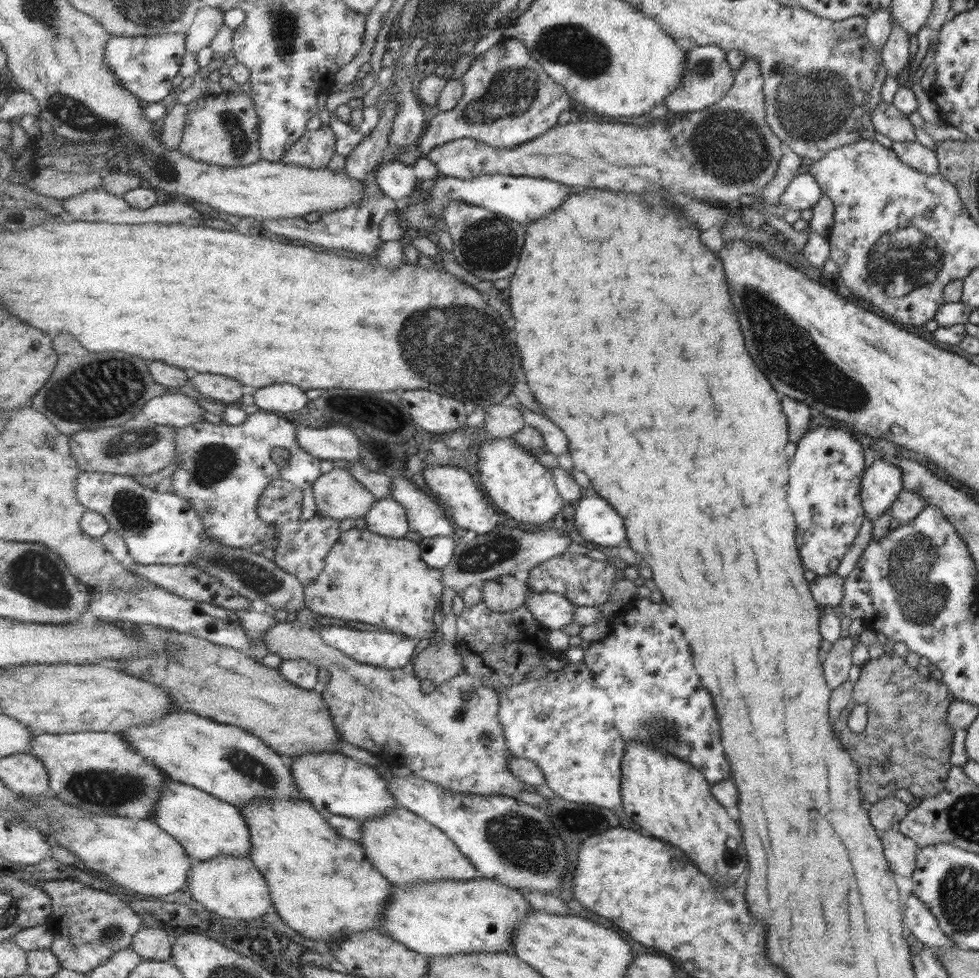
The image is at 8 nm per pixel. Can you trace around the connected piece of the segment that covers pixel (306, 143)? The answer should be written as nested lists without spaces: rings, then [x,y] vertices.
[[[329,125],[307,130],[307,133],[286,152],[281,163],[303,165],[305,168],[327,169],[331,158],[338,152],[337,138]]]

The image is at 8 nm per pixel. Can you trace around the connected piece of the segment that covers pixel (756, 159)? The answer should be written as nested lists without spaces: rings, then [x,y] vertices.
[[[745,59],[727,94],[710,107],[699,112],[673,113],[654,119],[646,126],[619,124],[609,118],[577,115],[572,122],[557,125],[539,139],[513,148],[493,148],[475,139],[458,139],[435,147],[428,157],[440,174],[471,180],[486,174],[532,176],[566,184],[574,189],[609,188],[615,192],[655,192],[667,190],[671,194],[687,194],[697,200],[713,198],[721,205],[731,205],[741,198],[756,196],[777,170],[781,142],[773,136],[765,119],[762,93],[762,74],[755,59]]]

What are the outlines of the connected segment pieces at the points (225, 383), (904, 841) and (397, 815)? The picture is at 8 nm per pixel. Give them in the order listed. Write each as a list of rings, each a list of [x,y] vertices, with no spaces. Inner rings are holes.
[[[192,372],[188,390],[198,391],[200,394],[222,401],[224,404],[239,402],[243,394],[251,392],[251,389],[236,378],[197,372]]]
[[[895,826],[881,832],[879,840],[883,847],[883,856],[892,874],[909,877],[914,869],[919,846],[897,832]]]
[[[397,807],[383,816],[362,821],[359,843],[375,868],[395,885],[406,887],[436,880],[471,880],[482,876],[446,832],[408,808]]]

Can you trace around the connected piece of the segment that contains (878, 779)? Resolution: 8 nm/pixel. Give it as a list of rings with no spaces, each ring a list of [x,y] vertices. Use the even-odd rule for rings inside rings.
[[[883,653],[882,655],[879,655],[879,658],[872,660],[869,659],[862,667],[860,667],[859,676],[857,680],[852,683],[850,699],[842,708],[840,715],[834,721],[830,722],[830,728],[837,737],[837,740],[842,744],[843,752],[847,752],[847,756],[849,756],[852,763],[856,766],[858,772],[858,789],[863,801],[873,803],[875,799],[891,797],[893,796],[892,792],[899,788],[903,788],[903,790],[907,790],[907,792],[910,792],[913,796],[920,798],[935,796],[944,788],[948,770],[952,767],[948,761],[951,756],[950,744],[952,742],[953,730],[953,726],[948,725],[946,722],[946,710],[953,699],[955,699],[954,696],[949,692],[947,686],[943,684],[943,681],[940,679],[930,678],[929,674],[926,676],[917,675],[917,671],[915,671],[914,668],[905,664],[904,657],[895,655],[895,653]],[[857,704],[863,704],[866,708],[866,725],[862,732],[854,733],[849,731],[847,728],[846,718],[849,716],[849,712],[851,712],[853,706],[857,706]]]

